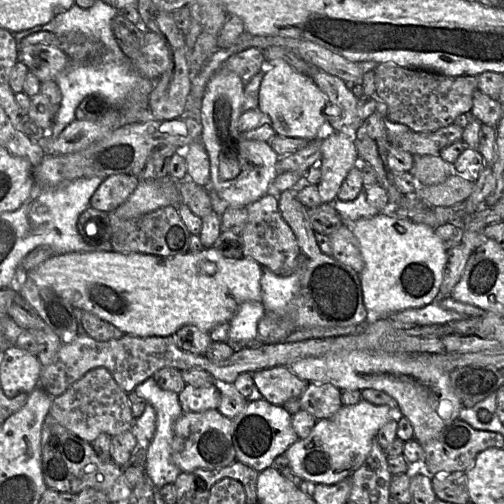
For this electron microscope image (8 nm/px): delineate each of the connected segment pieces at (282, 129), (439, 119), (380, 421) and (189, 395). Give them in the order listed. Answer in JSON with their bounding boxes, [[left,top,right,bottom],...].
[[258,59,327,141],[375,63,478,132],[284,399,397,484],[178,382,222,412]]

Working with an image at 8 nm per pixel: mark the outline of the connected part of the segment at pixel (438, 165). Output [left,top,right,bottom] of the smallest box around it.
[411,155,456,186]

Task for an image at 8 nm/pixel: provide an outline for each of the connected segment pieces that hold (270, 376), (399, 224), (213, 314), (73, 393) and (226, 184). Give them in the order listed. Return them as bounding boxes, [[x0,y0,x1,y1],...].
[[253,366,308,406],[347,212,448,319],[27,247,262,337],[50,368,135,443],[201,67,280,207]]

